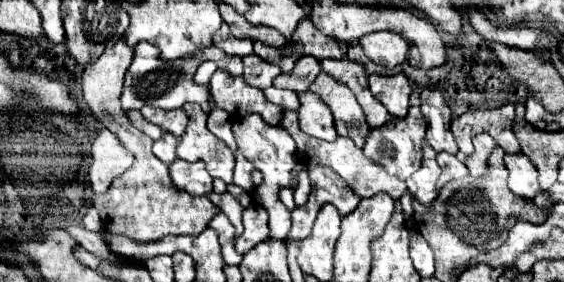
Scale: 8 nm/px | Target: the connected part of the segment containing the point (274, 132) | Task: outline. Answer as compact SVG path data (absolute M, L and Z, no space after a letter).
M251 113L245 115L241 121L233 123L233 135L237 139L239 151L241 155L253 163L255 169L259 169L265 175L263 185L259 185L255 189L255 197L257 201L267 209L269 213L269 227L271 227L271 237L273 239L285 239L289 229L291 229L291 213L287 211L287 207L279 201L279 187L289 187L295 189L297 187L297 175L295 175L295 141L289 135L289 131L285 131L283 127L273 127L267 125L261 115Z

